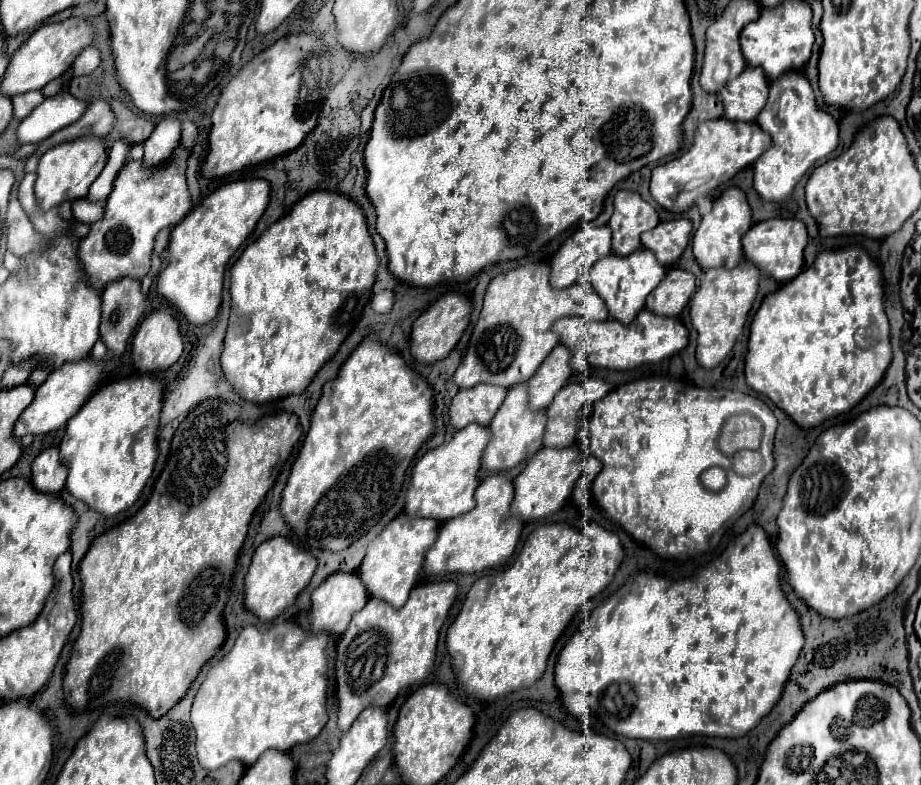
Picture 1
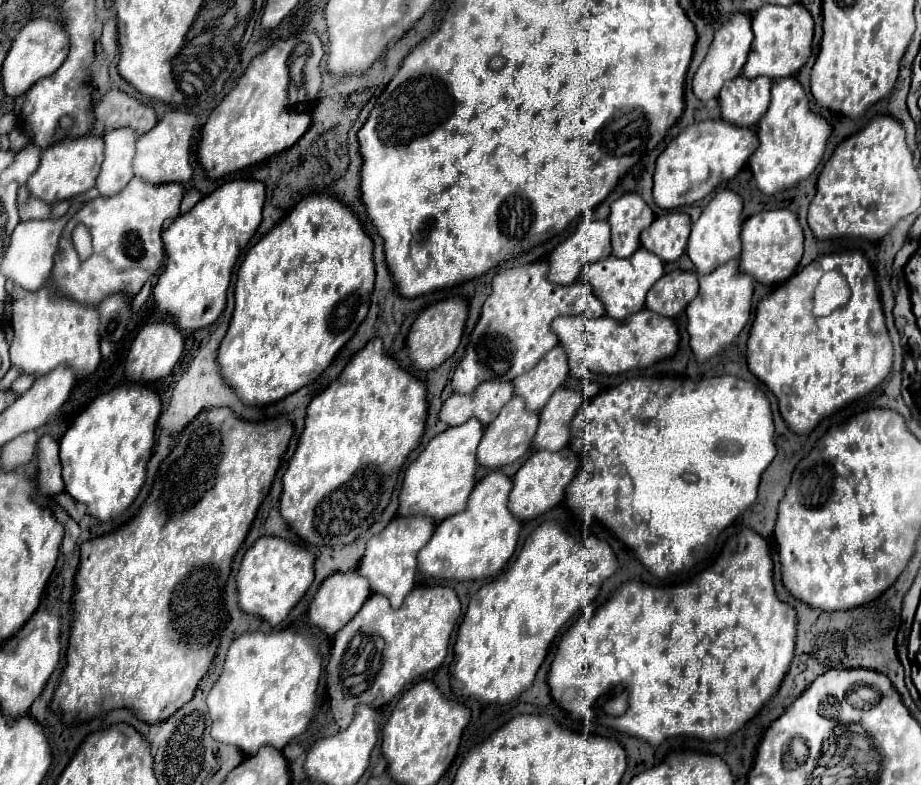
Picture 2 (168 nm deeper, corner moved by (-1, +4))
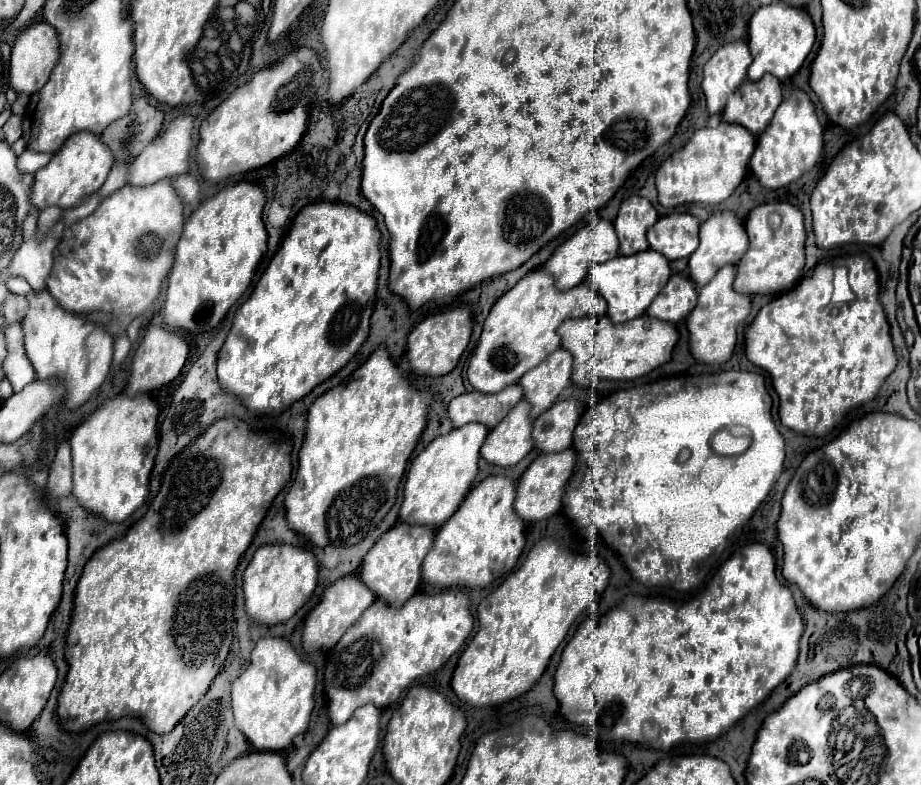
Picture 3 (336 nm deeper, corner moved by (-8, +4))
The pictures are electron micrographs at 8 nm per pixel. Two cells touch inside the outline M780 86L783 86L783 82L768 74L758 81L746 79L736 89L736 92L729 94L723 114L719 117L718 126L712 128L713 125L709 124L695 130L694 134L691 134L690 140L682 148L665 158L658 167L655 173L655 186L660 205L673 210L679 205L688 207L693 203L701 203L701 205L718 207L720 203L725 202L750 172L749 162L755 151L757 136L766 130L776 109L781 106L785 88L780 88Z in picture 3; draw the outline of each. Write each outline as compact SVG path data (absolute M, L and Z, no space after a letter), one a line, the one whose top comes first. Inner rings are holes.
M770 74L758 81L746 79L736 92L729 94L720 120L742 125L757 137L770 125L776 109L781 106L785 88L780 86L783 82Z
M718 120L716 128L709 124L695 130L682 148L665 158L655 173L655 186L660 205L673 210L679 205L693 203L718 207L725 202L750 172L749 162L754 154L757 137L736 123Z

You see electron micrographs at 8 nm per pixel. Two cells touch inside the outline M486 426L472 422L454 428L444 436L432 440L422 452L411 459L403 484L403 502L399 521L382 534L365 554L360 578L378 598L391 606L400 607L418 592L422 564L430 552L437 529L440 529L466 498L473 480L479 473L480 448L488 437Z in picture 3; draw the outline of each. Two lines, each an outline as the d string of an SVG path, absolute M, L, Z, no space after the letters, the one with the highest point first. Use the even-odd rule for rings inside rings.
M472 422L454 428L444 436L432 440L422 452L411 459L403 484L403 502L400 507L399 521L440 529L466 498L473 480L479 473L481 461L480 448L488 437L486 426Z
M398 521L395 526L382 534L365 554L361 567L360 578L366 586L373 590L378 598L388 602L391 606L400 607L409 600L414 592L418 592L422 564L430 552L436 529L418 524L407 524Z

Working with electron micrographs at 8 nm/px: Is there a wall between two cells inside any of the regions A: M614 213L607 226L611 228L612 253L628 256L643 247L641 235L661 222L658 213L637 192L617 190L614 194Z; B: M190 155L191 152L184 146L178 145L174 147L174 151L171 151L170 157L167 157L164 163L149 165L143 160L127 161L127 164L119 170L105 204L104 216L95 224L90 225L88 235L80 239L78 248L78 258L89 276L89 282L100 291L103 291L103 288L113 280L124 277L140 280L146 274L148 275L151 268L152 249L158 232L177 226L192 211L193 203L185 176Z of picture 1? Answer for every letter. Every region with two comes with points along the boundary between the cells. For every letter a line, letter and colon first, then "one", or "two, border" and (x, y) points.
A: one
B: one

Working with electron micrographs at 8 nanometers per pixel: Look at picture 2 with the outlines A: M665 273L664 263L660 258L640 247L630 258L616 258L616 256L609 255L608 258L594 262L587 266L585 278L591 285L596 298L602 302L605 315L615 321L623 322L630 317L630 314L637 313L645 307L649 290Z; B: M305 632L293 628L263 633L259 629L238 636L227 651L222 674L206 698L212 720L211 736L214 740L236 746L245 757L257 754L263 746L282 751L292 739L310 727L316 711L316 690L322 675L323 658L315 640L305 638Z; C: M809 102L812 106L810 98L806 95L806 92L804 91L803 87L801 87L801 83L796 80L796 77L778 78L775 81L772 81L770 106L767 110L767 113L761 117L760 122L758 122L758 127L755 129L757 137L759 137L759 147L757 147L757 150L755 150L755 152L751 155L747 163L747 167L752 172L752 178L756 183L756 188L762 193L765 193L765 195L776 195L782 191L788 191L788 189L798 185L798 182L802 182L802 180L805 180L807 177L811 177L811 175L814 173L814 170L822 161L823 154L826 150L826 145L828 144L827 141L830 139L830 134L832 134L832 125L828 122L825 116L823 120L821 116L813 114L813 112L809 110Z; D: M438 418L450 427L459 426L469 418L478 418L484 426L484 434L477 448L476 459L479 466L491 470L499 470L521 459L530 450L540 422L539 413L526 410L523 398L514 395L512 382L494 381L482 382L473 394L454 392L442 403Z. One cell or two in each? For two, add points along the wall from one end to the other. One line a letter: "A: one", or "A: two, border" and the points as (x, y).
A: one
B: one
C: one
D: two, border (513, 394), (499, 413), (484, 427)

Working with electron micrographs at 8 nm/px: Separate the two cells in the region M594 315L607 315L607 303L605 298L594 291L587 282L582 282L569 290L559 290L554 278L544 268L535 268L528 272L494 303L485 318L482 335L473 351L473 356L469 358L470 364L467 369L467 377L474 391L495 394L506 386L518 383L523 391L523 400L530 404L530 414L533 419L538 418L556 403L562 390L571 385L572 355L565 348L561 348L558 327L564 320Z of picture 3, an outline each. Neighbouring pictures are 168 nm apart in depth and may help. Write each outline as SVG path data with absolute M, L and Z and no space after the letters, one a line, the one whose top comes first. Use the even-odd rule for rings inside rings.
M544 268L528 272L494 303L485 318L482 335L467 369L474 391L495 394L518 383L528 370L561 348L558 327L564 320L594 315L607 315L607 303L587 282L569 290L559 290Z
M558 348L520 378L518 385L522 388L523 400L530 404L533 419L556 403L562 390L571 385L570 378L572 355L565 348Z

